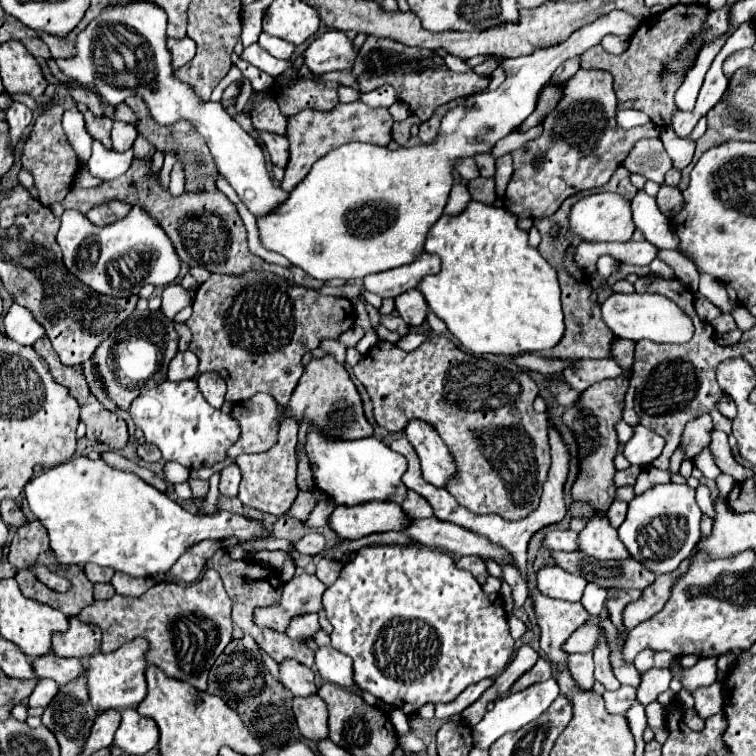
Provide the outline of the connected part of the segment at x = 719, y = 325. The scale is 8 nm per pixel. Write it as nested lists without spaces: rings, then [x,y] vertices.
[[[731,314],[717,316],[715,320],[711,320],[711,326],[717,330],[717,334],[725,334],[725,332],[731,332],[731,330],[737,328],[737,324],[735,324],[735,320],[733,320]]]

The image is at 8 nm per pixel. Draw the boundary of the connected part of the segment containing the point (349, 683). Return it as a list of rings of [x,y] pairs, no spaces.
[[[323,646],[315,652],[315,666],[325,682],[359,690],[353,680],[353,664],[351,658],[335,650],[333,646]]]

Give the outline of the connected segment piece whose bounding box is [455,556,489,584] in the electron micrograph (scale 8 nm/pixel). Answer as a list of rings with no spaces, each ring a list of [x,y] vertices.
[[[477,556],[459,558],[455,564],[457,564],[457,568],[471,572],[479,584],[483,584],[483,582],[485,582],[485,578],[489,576],[489,574],[487,574],[487,568],[485,568],[485,564],[483,564],[483,560],[481,560],[481,558],[477,558]]]

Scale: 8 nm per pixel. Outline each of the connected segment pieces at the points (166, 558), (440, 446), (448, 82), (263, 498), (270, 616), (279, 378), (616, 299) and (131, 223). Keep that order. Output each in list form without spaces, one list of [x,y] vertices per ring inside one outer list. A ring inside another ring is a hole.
[[[87,456],[71,458],[31,478],[25,486],[25,498],[29,510],[47,528],[51,550],[59,564],[85,566],[93,562],[111,566],[129,576],[159,576],[167,572],[187,548],[207,538],[219,540],[233,536],[239,542],[271,538],[271,532],[259,520],[231,512],[215,516],[191,514],[139,476]]]
[[[409,420],[403,430],[421,460],[421,472],[433,486],[445,486],[449,476],[455,474],[455,462],[441,436],[425,420]]]
[[[367,36],[363,46],[357,52],[355,64],[351,68],[353,76],[359,82],[359,92],[371,92],[379,86],[393,86],[397,92],[397,98],[407,102],[411,112],[417,112],[421,120],[427,120],[441,104],[451,102],[459,96],[469,96],[475,92],[481,92],[487,88],[489,78],[479,76],[475,72],[465,72],[457,74],[451,72],[449,68],[443,68],[445,64],[433,50],[423,50],[423,48],[409,48],[399,42],[393,42],[389,38],[375,38]]]
[[[287,418],[279,430],[279,442],[275,444],[275,448],[271,448],[271,452],[265,452],[263,458],[257,458],[257,454],[242,454],[237,457],[235,462],[243,474],[243,480],[239,485],[239,500],[245,506],[269,512],[273,516],[281,516],[283,512],[289,510],[291,502],[297,496],[295,444],[297,444],[297,424],[295,420]]]
[[[293,576],[289,582],[283,584],[281,600],[277,604],[271,604],[267,608],[255,608],[255,624],[285,632],[295,616],[321,610],[323,592],[325,584],[319,582],[317,576]]]
[[[245,272],[239,276],[211,274],[209,280],[197,288],[193,314],[185,324],[193,332],[189,350],[199,358],[199,370],[213,370],[227,382],[225,400],[243,402],[257,392],[267,392],[279,406],[285,406],[305,370],[301,364],[303,354],[315,350],[323,338],[339,338],[339,334],[353,326],[353,320],[353,306],[345,298],[321,296],[275,274]]]
[[[613,292],[603,304],[603,322],[611,328],[617,338],[637,340],[651,340],[651,342],[669,342],[669,344],[683,344],[693,336],[693,322],[691,318],[669,298],[661,294],[617,294]]]
[[[131,208],[131,212],[105,228],[95,226],[85,214],[75,210],[65,210],[61,216],[61,228],[57,232],[57,242],[63,252],[65,268],[77,276],[83,284],[91,290],[105,294],[105,296],[129,296],[137,294],[143,284],[165,286],[171,284],[179,276],[179,256],[173,250],[171,240],[167,234],[151,220],[151,216],[141,208]],[[119,258],[127,262],[129,272],[123,272],[119,266]],[[85,264],[91,266],[85,266]],[[123,282],[129,282],[129,288]]]

